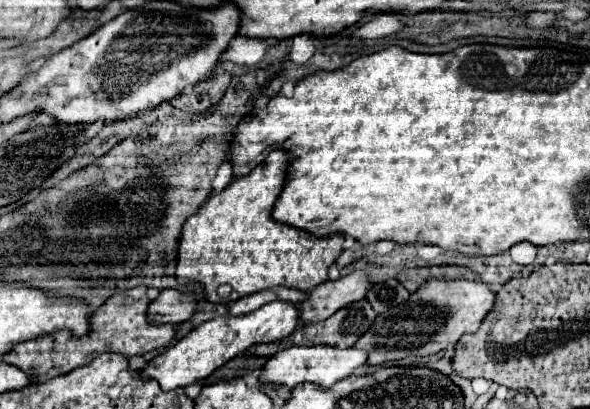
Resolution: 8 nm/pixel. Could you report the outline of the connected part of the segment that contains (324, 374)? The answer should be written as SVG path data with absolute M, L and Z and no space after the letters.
M317 345L317 347L289 347L283 349L281 353L273 355L265 367L263 373L259 375L261 383L271 383L271 385L287 385L289 389L293 389L299 383L315 383L321 387L331 387L333 383L337 383L343 377L349 377L353 373L353 369L365 365L367 361L367 353L363 349L331 349L329 345Z

